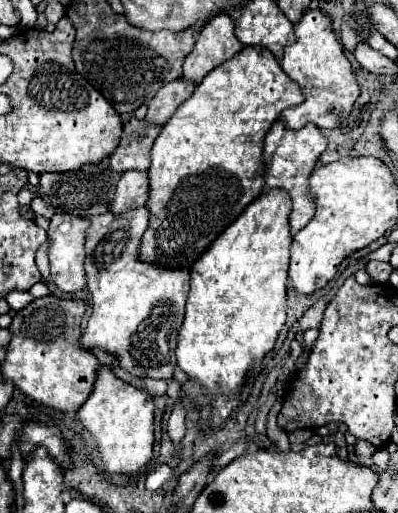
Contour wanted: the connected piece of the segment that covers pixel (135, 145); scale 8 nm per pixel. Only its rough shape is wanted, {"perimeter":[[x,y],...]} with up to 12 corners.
{"perimeter":[[125,122],[111,154],[115,172],[149,170],[151,146],[163,124]]}

